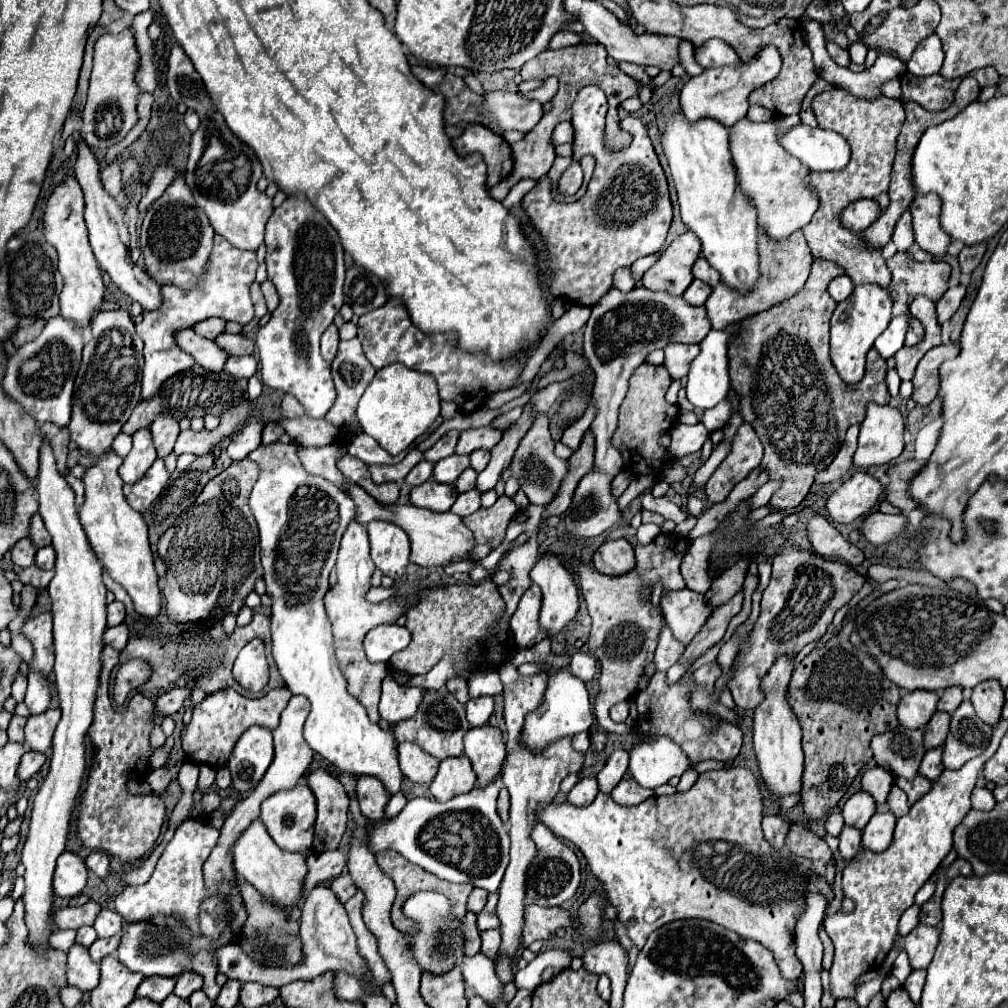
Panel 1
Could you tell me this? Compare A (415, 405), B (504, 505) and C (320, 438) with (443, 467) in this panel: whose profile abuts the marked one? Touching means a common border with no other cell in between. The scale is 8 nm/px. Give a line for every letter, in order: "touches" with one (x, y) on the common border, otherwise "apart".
A: apart
B: apart
C: apart

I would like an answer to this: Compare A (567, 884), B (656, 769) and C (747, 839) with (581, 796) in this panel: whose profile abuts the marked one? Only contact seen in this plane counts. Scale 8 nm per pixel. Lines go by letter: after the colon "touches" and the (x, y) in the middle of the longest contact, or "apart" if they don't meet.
A: apart
B: apart
C: touches (585, 804)

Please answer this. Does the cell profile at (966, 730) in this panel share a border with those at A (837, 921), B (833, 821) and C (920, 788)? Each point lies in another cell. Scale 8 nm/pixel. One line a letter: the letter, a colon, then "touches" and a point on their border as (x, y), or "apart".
A: touches (964, 763)
B: apart
C: apart

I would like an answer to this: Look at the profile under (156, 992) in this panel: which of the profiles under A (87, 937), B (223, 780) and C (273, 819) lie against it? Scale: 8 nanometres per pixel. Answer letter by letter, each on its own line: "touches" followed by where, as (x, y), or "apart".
A: apart
B: apart
C: apart

